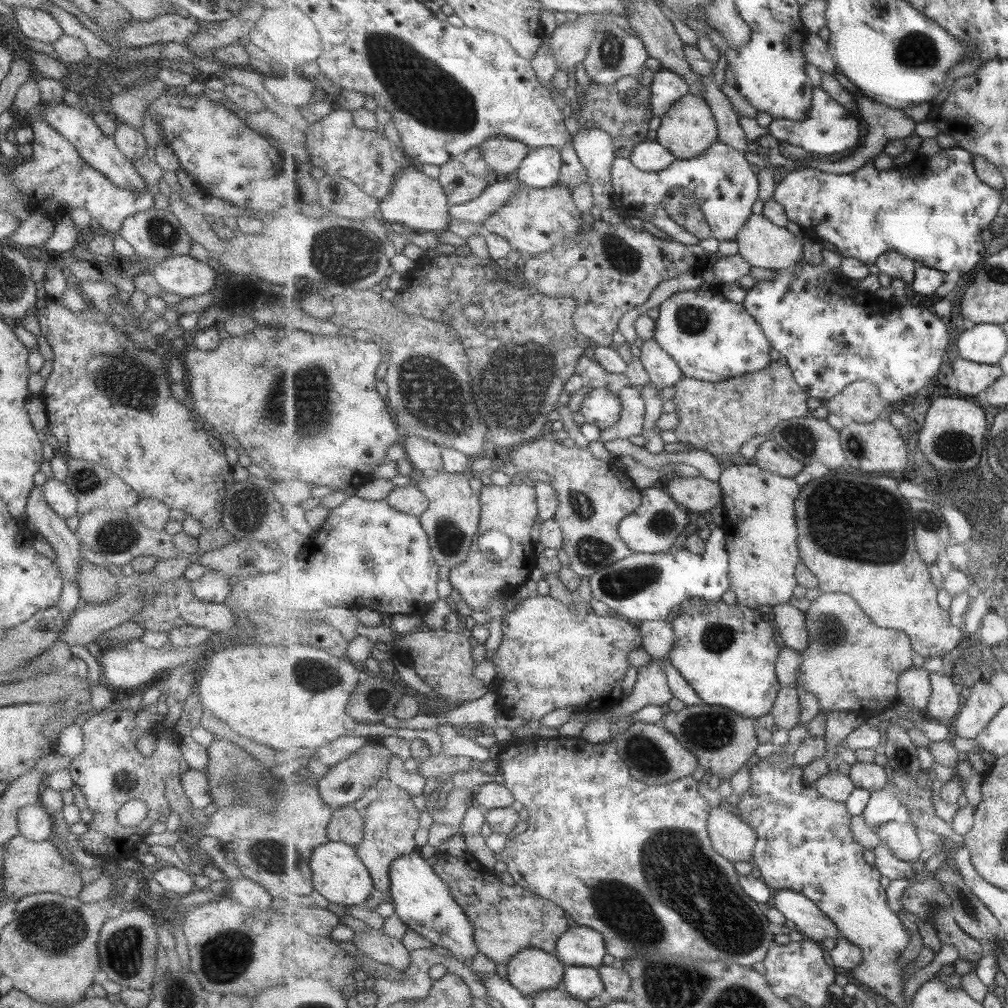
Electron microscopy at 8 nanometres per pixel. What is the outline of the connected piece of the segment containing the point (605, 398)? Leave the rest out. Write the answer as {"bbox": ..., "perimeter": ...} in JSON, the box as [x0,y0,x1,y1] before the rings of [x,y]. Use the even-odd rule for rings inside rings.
{"bbox":[579,383,622,432],"perimeter":[[[605,383],[595,384],[585,395],[579,411],[587,423],[605,432],[607,428],[621,423],[622,400],[619,400],[615,392],[609,391]]]}

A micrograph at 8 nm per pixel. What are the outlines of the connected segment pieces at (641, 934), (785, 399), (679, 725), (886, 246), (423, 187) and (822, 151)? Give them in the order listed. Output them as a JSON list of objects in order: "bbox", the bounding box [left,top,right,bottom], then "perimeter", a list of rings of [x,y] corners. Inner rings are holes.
[{"bbox":[495,717,775,966],"perimeter":[[[621,717],[617,723],[615,723],[611,728],[611,740],[603,743],[589,743],[583,739],[583,737],[563,737],[556,736],[552,738],[531,738],[530,736],[522,737],[522,738],[513,738],[509,742],[503,743],[503,749],[499,752],[499,780],[501,780],[504,786],[507,786],[509,790],[512,791],[514,798],[519,801],[523,805],[523,807],[529,812],[529,819],[527,821],[528,827],[518,835],[515,835],[509,842],[505,845],[505,848],[501,850],[500,853],[495,854],[496,860],[499,862],[504,861],[506,865],[508,865],[508,873],[515,880],[515,884],[519,884],[526,889],[532,890],[535,894],[540,894],[541,896],[548,898],[549,900],[555,901],[563,910],[565,910],[566,914],[571,919],[572,923],[577,924],[579,926],[588,926],[597,932],[601,932],[604,935],[605,943],[607,944],[608,954],[612,955],[616,964],[621,965],[625,959],[631,958],[633,955],[644,955],[649,953],[659,953],[666,955],[685,955],[686,957],[693,957],[694,959],[721,959],[736,962],[741,966],[753,966],[755,962],[764,962],[766,959],[767,953],[771,948],[771,945],[774,945],[775,934],[771,932],[771,921],[768,919],[768,916],[761,912],[761,908],[759,908],[759,903],[755,902],[753,898],[751,898],[742,887],[740,883],[739,874],[737,874],[737,870],[735,870],[735,866],[733,866],[733,862],[728,858],[725,858],[724,855],[718,852],[718,850],[712,845],[712,839],[710,838],[710,834],[708,831],[708,814],[709,814],[709,806],[707,800],[701,796],[701,792],[699,792],[698,786],[698,775],[691,775],[688,777],[683,777],[677,779],[677,782],[669,782],[669,784],[663,784],[661,786],[649,786],[649,784],[641,783],[640,780],[637,780],[632,774],[629,768],[628,763],[621,758],[621,755],[618,753],[617,747],[614,745],[614,740],[621,733],[627,732],[631,726],[633,726],[633,719],[629,717]]]},{"bbox":[673,359,810,459],"perimeter":[[[783,359],[773,360],[761,372],[744,374],[731,380],[707,382],[684,377],[675,386],[673,402],[679,423],[675,434],[677,442],[687,442],[693,449],[701,449],[721,459],[738,456],[739,447],[755,436],[771,437],[781,422],[810,415],[809,395],[796,381],[791,366]]]},{"bbox":[660,702,759,784],"perimeter":[[[703,702],[701,705],[689,706],[679,712],[671,711],[663,716],[660,724],[700,758],[699,774],[714,784],[737,774],[737,770],[741,770],[759,748],[755,719],[743,718],[737,712],[721,705]]]},{"bbox":[773,146,1004,273],"perimeter":[[[958,146],[943,149],[941,152],[935,154],[935,156],[932,156],[931,160],[920,162],[915,167],[903,168],[899,171],[879,171],[873,166],[874,160],[853,174],[830,174],[805,166],[803,166],[803,168],[795,167],[790,169],[789,174],[779,182],[777,189],[775,189],[773,199],[785,207],[790,221],[798,225],[803,233],[819,242],[824,240],[825,242],[830,242],[836,247],[836,250],[842,257],[857,258],[866,265],[876,265],[880,256],[895,251],[899,254],[904,254],[907,258],[911,258],[916,262],[920,261],[928,267],[933,267],[946,273],[957,272],[957,270],[959,270],[959,272],[969,272],[969,270],[973,270],[973,268],[983,260],[983,256],[985,256],[983,230],[987,229],[989,224],[997,218],[999,208],[1001,208],[1001,204],[1003,204],[1004,201],[1000,190],[987,186],[988,184],[983,183],[979,179],[973,159],[974,155],[972,153]]]},{"bbox":[379,164,452,234],"perimeter":[[[414,164],[403,168],[393,185],[393,191],[379,204],[383,221],[399,222],[407,231],[429,231],[437,234],[447,231],[452,224],[451,214],[449,214],[451,203],[441,182],[425,176],[419,166]]]},{"bbox":[767,84,861,161],"perimeter":[[[820,84],[814,86],[814,108],[810,112],[809,118],[806,118],[802,121],[792,121],[789,119],[772,119],[771,123],[767,127],[768,132],[770,132],[770,135],[777,140],[777,143],[789,143],[793,146],[800,146],[807,152],[811,153],[814,158],[820,158],[822,156],[823,159],[821,160],[824,161],[825,158],[823,156],[833,156],[833,154],[839,154],[839,152],[845,152],[845,150],[851,150],[851,148],[855,148],[855,146],[857,146],[857,142],[859,142],[859,134],[861,134],[859,126],[861,126],[861,124],[859,123],[859,119],[857,119],[856,114],[854,114],[853,110],[849,110],[847,107],[844,107],[840,102],[837,102],[836,99],[834,99],[832,95],[830,95],[828,91],[824,89],[823,85]]]}]

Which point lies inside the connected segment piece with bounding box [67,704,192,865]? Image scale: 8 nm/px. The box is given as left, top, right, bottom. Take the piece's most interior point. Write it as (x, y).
(110, 770)

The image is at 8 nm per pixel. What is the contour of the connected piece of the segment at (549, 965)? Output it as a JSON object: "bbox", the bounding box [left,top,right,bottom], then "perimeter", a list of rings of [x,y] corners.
{"bbox":[507,947,565,996],"perimeter":[[[539,947],[526,948],[507,962],[507,976],[511,984],[531,996],[559,987],[564,982],[565,971],[564,963],[555,953]]]}

